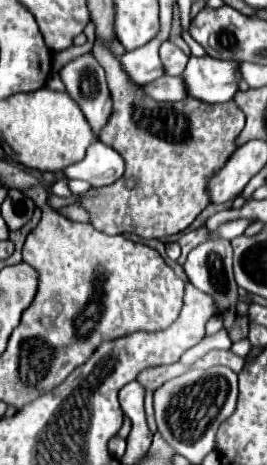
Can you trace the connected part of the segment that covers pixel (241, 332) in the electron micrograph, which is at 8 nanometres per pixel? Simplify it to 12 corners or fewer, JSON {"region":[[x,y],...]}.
{"region":[[237,314],[233,328],[229,330],[231,340],[247,338],[249,320]]}

